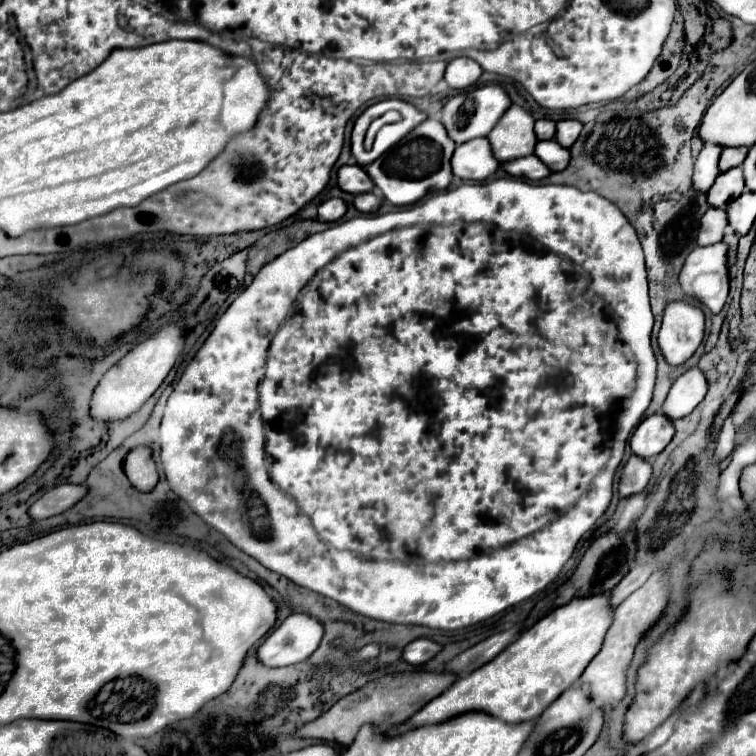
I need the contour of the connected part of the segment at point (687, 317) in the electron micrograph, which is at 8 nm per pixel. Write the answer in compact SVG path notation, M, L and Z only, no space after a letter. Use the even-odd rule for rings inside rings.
M671 301L663 311L659 347L671 365L687 361L705 335L705 315L687 301Z

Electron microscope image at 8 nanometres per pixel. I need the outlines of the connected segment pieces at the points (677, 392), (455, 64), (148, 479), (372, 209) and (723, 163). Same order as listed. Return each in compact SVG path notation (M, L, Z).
M691 367L673 383L661 407L661 413L667 413L669 419L685 417L703 401L705 393L707 393L705 373L699 367Z
M457 57L447 65L445 71L445 81L449 83L449 87L453 89L465 89L475 85L475 81L479 79L479 75L483 73L483 69L469 57Z
M135 447L123 465L131 485L139 491L151 491L157 485L157 467L151 459L149 447Z
M361 193L355 197L355 209L361 213L377 213L381 207L381 199L373 193Z
M725 147L719 159L719 169L727 171L731 167L737 167L743 163L743 159L747 157L747 147Z

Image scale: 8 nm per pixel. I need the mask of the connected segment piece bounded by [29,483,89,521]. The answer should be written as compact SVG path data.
M65 483L65 485L57 485L53 489L49 489L41 499L37 499L31 509L29 515L37 521L37 519L49 519L53 515L59 515L63 511L67 511L69 507L73 507L77 501L81 501L85 495L89 493L87 485L73 485L73 483Z

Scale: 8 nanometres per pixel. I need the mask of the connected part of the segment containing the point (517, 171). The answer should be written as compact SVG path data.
M531 155L529 159L517 159L517 163L505 163L505 171L515 177L527 177L533 181L545 179L551 173L549 167L541 163L541 159L537 159L535 155Z

